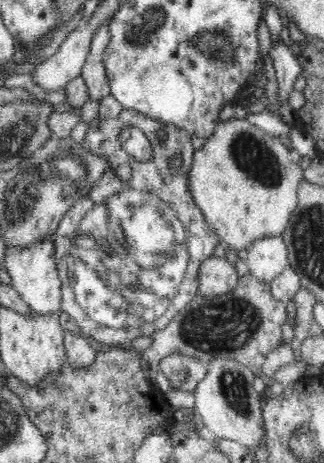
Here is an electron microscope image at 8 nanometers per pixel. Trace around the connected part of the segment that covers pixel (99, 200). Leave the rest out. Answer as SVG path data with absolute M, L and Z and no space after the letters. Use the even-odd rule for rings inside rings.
M122 117L102 121L94 118L88 125L82 144L96 155L104 156L107 159L107 169L84 199L74 203L72 209L63 215L54 237L54 259L62 280L61 309L76 321L79 334L111 347L125 348L136 337L151 337L155 332L154 321L168 306L174 317L194 299L198 294L197 277L200 267L206 259L215 256L216 247L222 242L217 231L206 221L201 209L195 205L188 190L187 173L170 169L167 163L168 155L180 151L182 143L186 143L186 133L180 133L176 129L168 131L170 139L164 145L168 147L168 153L156 153L157 163L139 163L122 148L122 121ZM121 165L131 169L130 179L126 182L117 175L117 169Z

